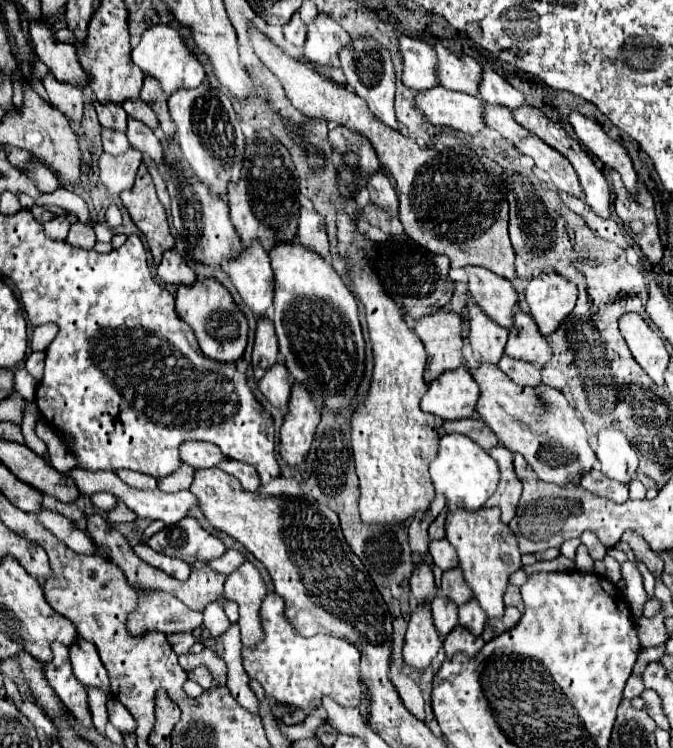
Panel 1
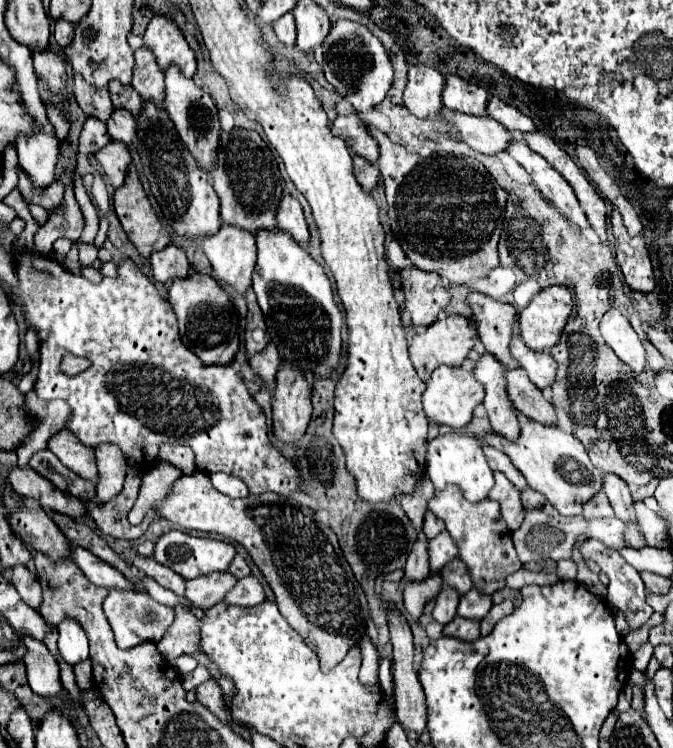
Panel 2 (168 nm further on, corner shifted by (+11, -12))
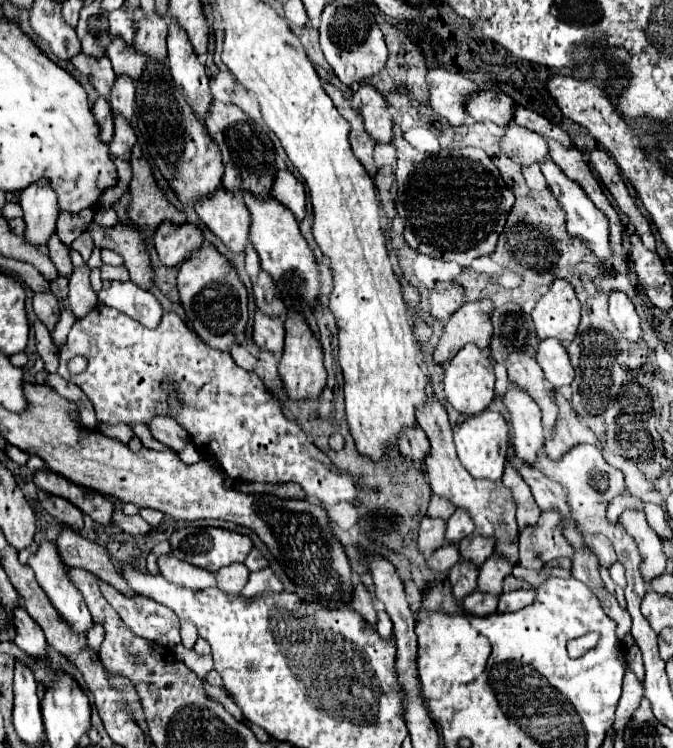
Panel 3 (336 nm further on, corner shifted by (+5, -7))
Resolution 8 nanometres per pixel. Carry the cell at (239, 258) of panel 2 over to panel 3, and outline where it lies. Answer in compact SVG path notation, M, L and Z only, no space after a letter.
M222 187L204 199L204 203L194 205L200 221L232 251L232 253L244 253L250 243L250 211L242 201L242 195L230 195L222 191Z

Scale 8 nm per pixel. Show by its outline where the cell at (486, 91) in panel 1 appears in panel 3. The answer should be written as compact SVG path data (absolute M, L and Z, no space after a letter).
M514 107L514 123L520 125L520 127L526 127L542 137L548 137L548 139L556 139L558 143L562 145L572 145L570 137L556 125L552 125L546 117L538 115L536 111L530 111L530 109L524 109L524 107Z

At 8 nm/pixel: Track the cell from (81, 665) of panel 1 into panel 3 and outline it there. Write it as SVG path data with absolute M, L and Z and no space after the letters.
M46 541L38 547L38 551L28 559L28 565L32 567L38 585L44 589L44 593L48 595L52 607L60 613L60 617L66 621L66 625L70 627L70 631L74 635L82 635L86 637L88 631L94 627L94 621L90 619L90 611L82 599L82 595L76 591L76 587L70 583L70 579L66 579L66 569L62 567L62 561L58 559L58 551L54 551L54 543Z

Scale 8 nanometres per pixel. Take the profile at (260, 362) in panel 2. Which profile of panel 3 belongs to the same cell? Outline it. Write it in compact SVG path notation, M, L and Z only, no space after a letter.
M256 311L252 341L260 349L266 349L276 359L280 359L282 347L284 347L284 323L282 323L282 319L270 319L270 317L262 315L260 311Z

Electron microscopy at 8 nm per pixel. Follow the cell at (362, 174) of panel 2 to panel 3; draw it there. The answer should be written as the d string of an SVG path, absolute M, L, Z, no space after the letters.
M326 85L326 93L330 95L330 99L334 101L336 109L340 111L340 115L352 125L350 131L350 143L352 143L352 151L354 155L360 159L360 163L368 169L368 173L374 177L378 167L374 163L374 139L370 139L362 127L362 117L358 117L358 113L354 109L350 109L350 101L344 99L342 91L338 91L334 85Z

